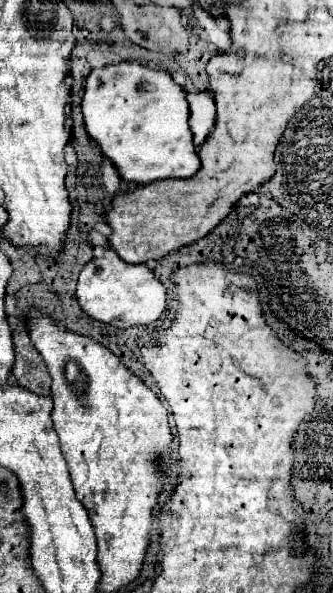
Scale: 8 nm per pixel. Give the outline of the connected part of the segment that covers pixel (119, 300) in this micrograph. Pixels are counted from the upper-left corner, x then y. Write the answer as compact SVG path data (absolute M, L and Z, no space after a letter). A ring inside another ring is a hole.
M106 249L102 257L92 259L84 265L78 277L76 299L84 313L108 325L150 325L162 315L166 307L166 287L154 277L154 273L144 263L130 265L122 261L112 249Z

